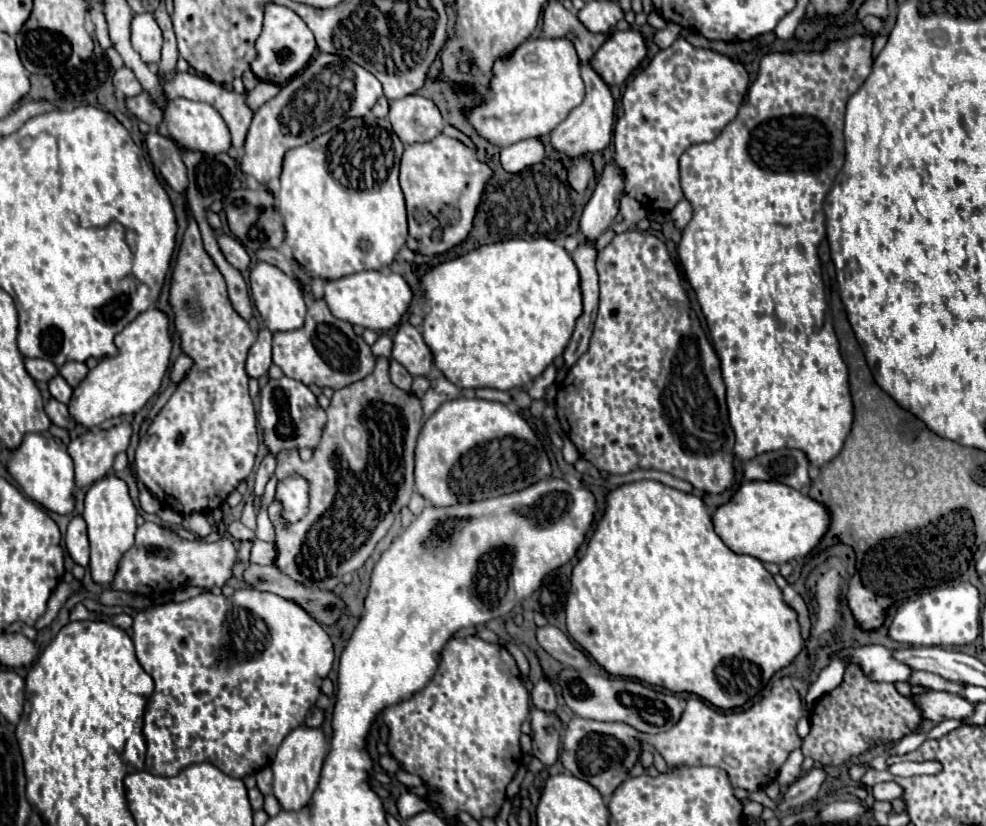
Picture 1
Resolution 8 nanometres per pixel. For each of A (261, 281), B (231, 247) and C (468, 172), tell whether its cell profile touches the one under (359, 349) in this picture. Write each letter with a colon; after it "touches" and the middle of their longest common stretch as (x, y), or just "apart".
A: touches (296, 328)
B: apart
C: apart

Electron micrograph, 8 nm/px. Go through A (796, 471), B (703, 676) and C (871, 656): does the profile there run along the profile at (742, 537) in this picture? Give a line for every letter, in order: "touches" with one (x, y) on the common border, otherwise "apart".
A: touches (774, 480)
B: touches (728, 546)
C: apart

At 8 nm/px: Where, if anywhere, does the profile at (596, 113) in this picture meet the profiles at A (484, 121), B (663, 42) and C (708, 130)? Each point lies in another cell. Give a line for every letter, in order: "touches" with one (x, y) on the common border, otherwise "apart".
A: touches (578, 104)
B: apart
C: touches (613, 128)

